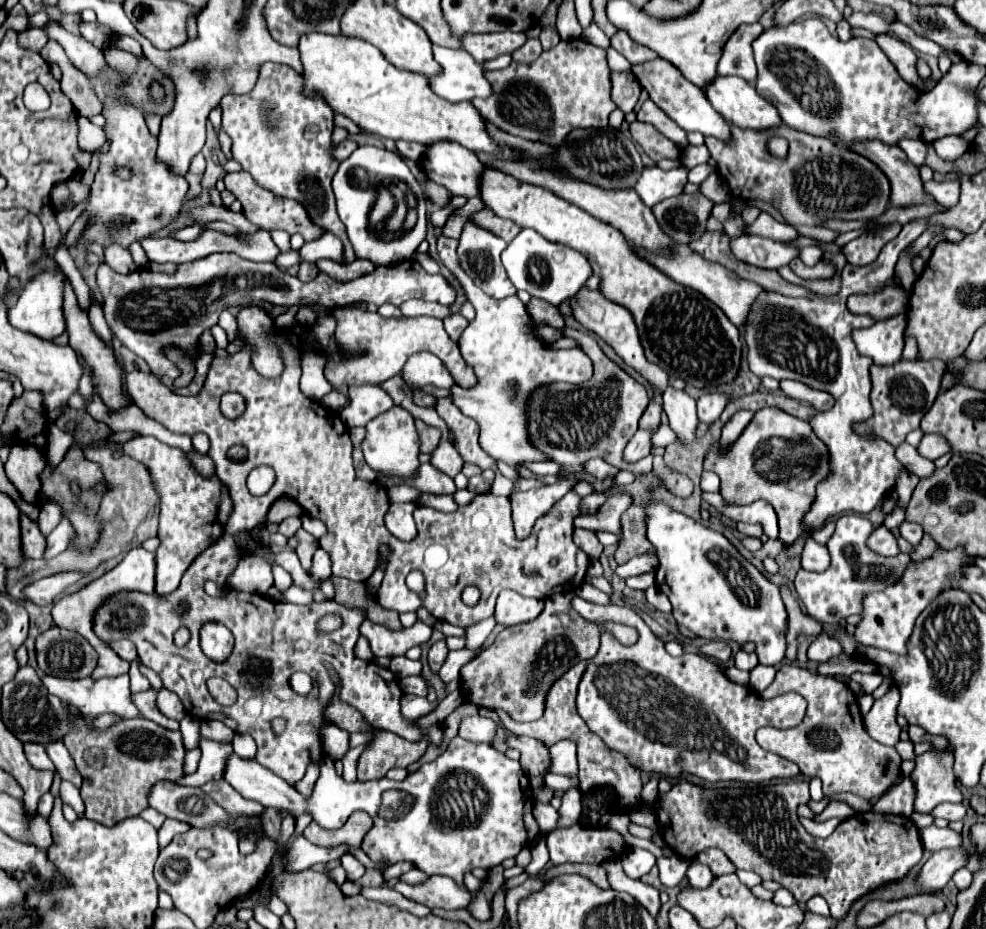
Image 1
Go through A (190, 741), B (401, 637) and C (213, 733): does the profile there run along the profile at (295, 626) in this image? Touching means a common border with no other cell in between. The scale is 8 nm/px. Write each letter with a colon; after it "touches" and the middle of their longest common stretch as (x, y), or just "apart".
A: touches (193, 716)
B: touches (359, 627)
C: touches (220, 721)

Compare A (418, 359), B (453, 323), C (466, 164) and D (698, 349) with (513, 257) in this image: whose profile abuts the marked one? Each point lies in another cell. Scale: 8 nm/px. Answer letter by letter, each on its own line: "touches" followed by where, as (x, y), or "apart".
A: apart
B: apart
C: apart
D: touches (564, 244)

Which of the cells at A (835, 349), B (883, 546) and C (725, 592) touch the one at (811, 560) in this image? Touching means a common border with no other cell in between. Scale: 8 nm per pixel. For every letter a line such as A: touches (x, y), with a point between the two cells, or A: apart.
A: touches (803, 546)
B: apart
C: apart

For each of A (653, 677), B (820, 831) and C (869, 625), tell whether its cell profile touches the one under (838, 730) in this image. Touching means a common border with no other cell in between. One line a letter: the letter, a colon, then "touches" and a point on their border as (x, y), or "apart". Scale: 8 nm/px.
A: touches (781, 729)
B: apart
C: apart

